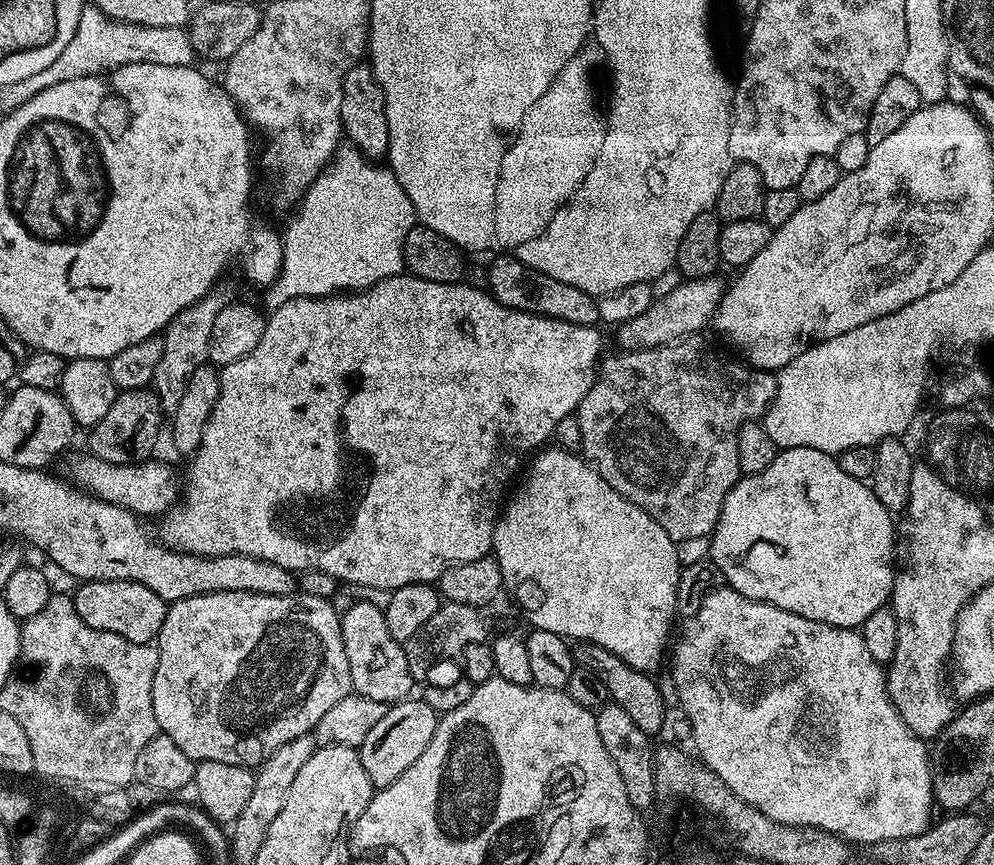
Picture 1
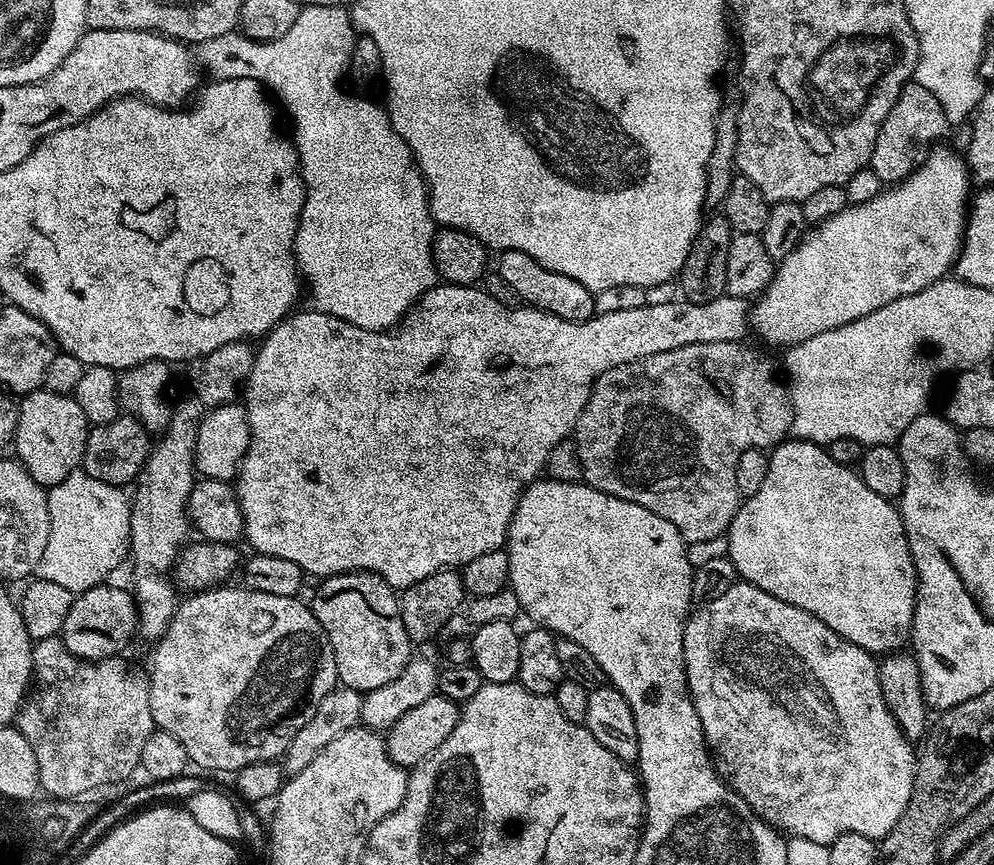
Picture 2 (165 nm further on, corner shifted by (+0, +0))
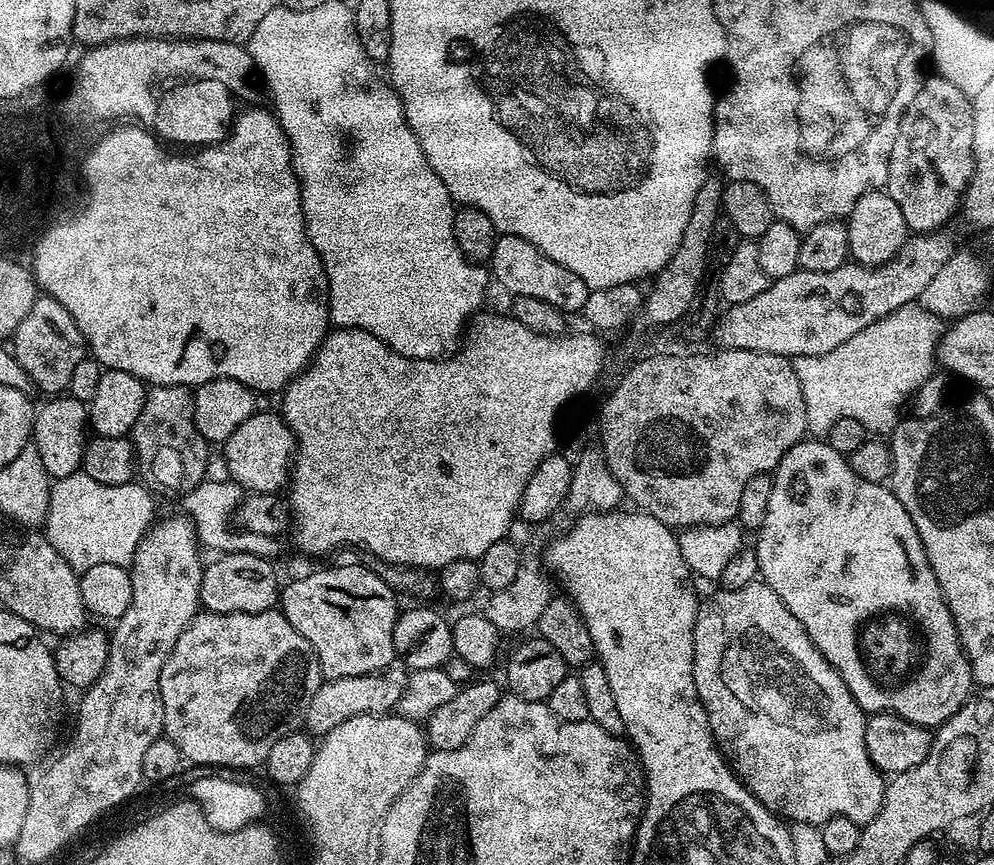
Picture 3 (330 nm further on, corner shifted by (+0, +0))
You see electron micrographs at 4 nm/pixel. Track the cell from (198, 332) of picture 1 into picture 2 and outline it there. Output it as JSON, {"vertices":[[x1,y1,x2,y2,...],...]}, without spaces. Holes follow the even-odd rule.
{"vertices":[[188,394,185,400,175,401,168,429,159,439,160,445,157,448,155,445,149,451,148,461,144,463,135,485,136,496,134,494,131,501,130,562,132,560,132,580,136,583,136,619,139,635,149,636,152,642,159,640,176,613,178,588,169,573,175,569,177,556,190,540,188,499,198,483,196,439,205,411,204,404,195,394]]}

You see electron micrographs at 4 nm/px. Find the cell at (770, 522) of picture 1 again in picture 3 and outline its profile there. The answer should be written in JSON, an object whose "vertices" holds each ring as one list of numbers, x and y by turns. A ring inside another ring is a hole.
{"vertices":[[805,438,780,459,780,464,772,476,770,506,766,506,766,518,755,536,754,547,763,583,769,584,774,594,778,594,782,602,786,602,790,614,794,614,794,618,802,622,814,646,829,660,832,669,842,678,842,682,846,682,850,694,864,713,893,712,896,716,932,730,946,723,964,705,964,701,969,699,974,681,969,670,968,659,962,653,948,603,944,600,942,590,938,586,938,578,934,578,934,570,926,558,926,550,918,538,918,530,910,514,906,514,902,502,898,502,896,493,891,487,858,478,858,474,854,474,847,459,842,454,838,454,838,450,831,448,823,439]]}

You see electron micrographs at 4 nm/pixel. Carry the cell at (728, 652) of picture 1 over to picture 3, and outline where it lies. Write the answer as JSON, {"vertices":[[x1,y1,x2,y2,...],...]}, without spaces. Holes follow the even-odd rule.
{"vertices":[[757,582,750,586,742,586,742,590,730,590,729,592,720,590,717,593,717,596,710,597,705,604,703,601,696,610,696,625,692,631,694,634,692,673,694,674,694,686,698,690,698,698,708,715,712,739,716,741,720,755,727,760,728,767,736,773,736,777,747,788,748,793,762,806,769,808,775,816,779,816,785,821,823,826,836,816,841,816,859,826,870,823,882,806,886,780,870,758,866,748,866,726,864,725,866,713,860,709,858,702,850,694,846,682,842,682,842,678,832,669,829,660,814,646,810,634,806,634,802,622,798,622,798,618,794,618,794,614,790,614,786,602,782,602,782,598,778,598,778,594,774,594,774,590,769,584]]}

